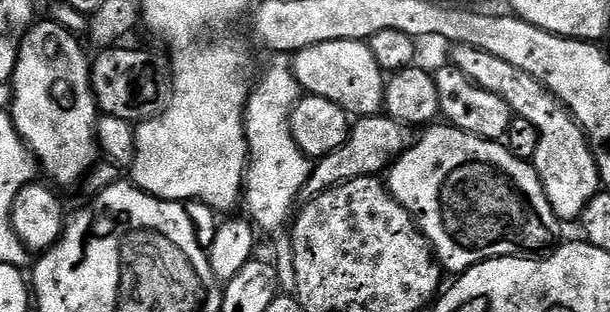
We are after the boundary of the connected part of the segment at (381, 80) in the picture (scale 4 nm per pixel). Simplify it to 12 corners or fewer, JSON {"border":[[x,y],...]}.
{"border":[[367,42],[293,54],[307,94],[355,118],[383,112],[387,78]]}

